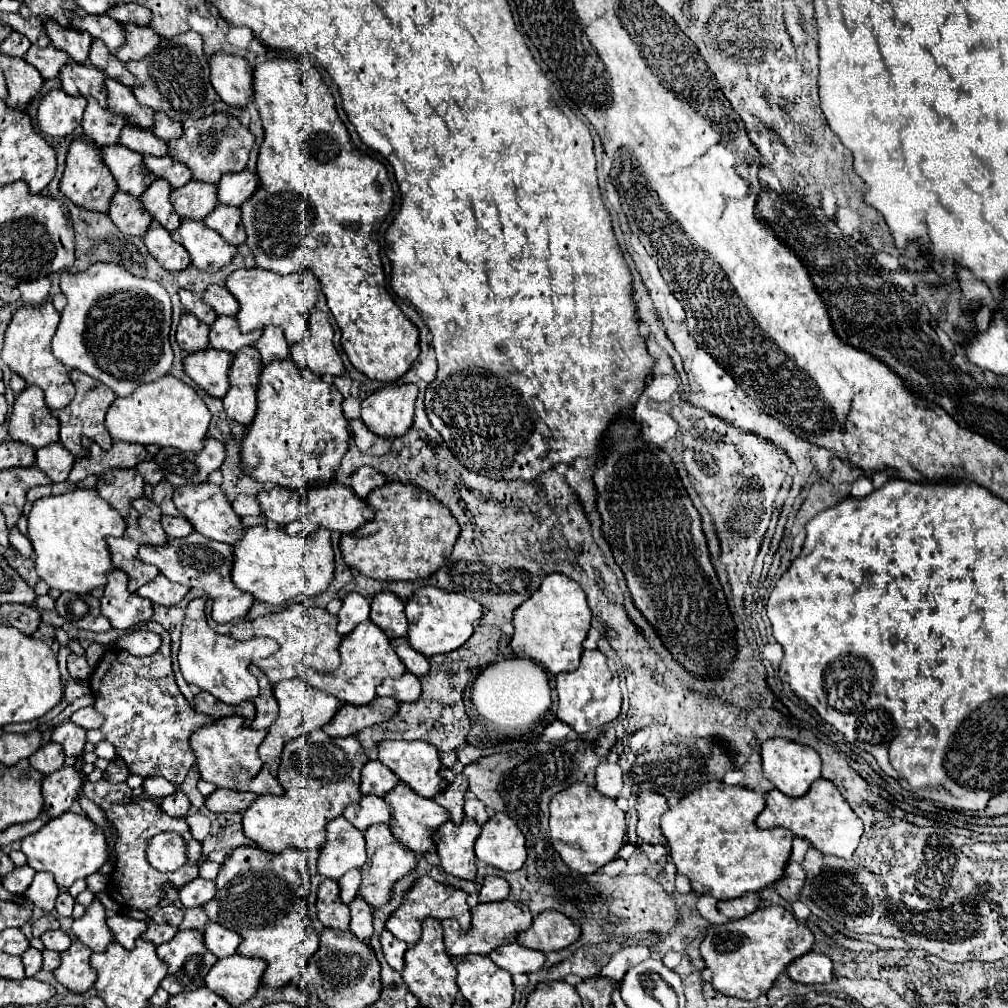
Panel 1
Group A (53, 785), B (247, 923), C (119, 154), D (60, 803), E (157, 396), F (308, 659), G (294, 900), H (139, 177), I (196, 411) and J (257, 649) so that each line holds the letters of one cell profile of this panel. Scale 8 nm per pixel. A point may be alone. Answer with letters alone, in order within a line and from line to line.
A D
B G
C H
E I
F
J

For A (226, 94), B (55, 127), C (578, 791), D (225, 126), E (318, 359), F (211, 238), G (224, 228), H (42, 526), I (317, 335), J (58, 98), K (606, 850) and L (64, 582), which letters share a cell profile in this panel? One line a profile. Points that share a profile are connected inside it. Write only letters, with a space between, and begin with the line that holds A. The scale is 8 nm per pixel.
A
B J
C K
D
E I
F
G
H L

